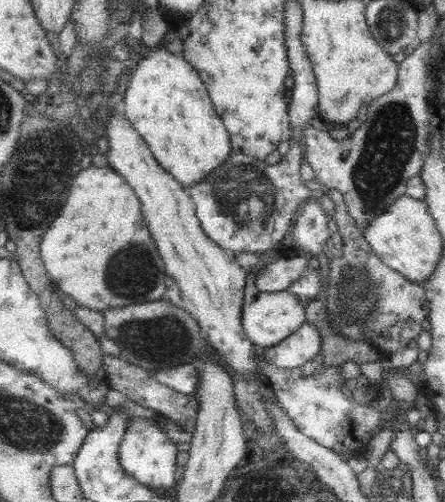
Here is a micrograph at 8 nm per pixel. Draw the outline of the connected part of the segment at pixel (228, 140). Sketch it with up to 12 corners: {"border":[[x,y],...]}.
{"border":[[159,46],[123,113],[189,190],[235,151],[198,68]]}

